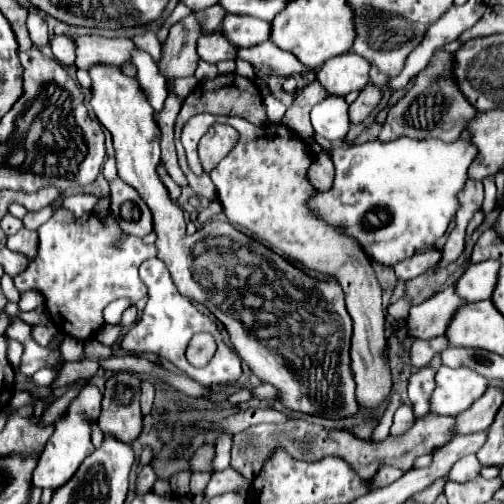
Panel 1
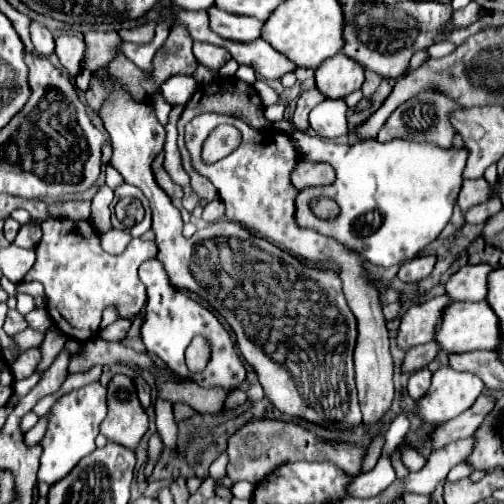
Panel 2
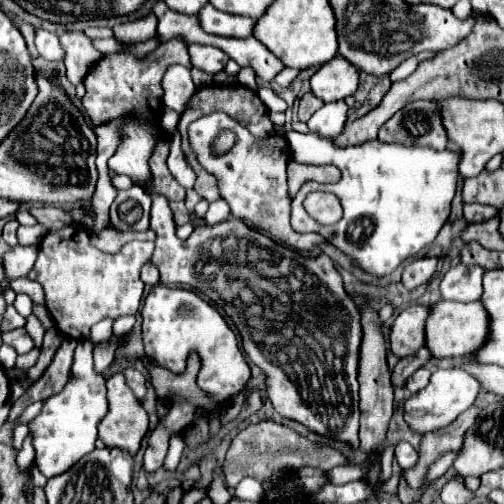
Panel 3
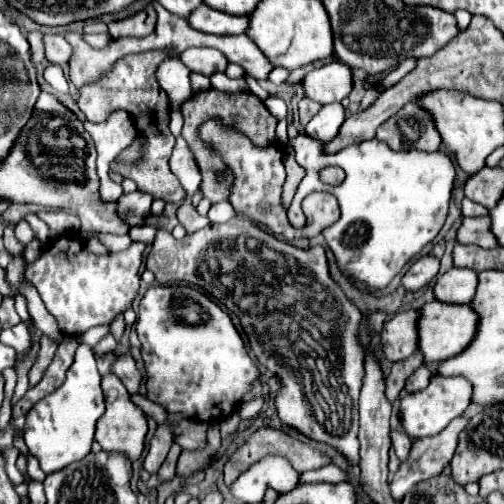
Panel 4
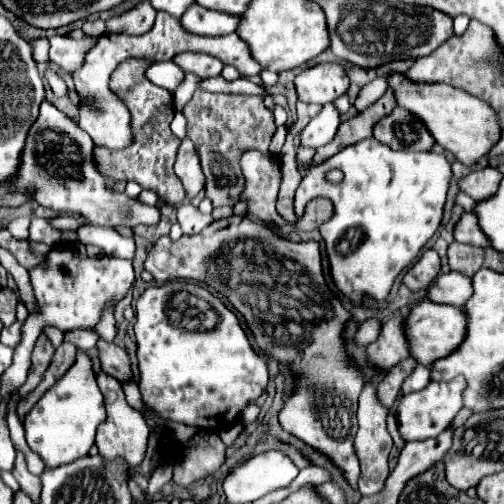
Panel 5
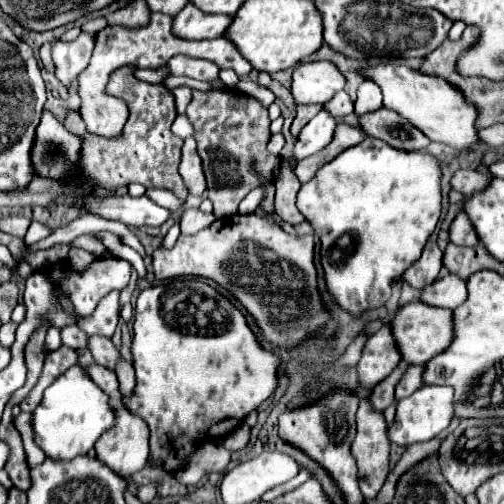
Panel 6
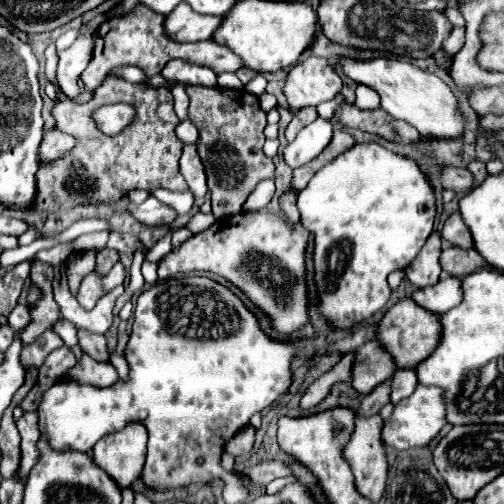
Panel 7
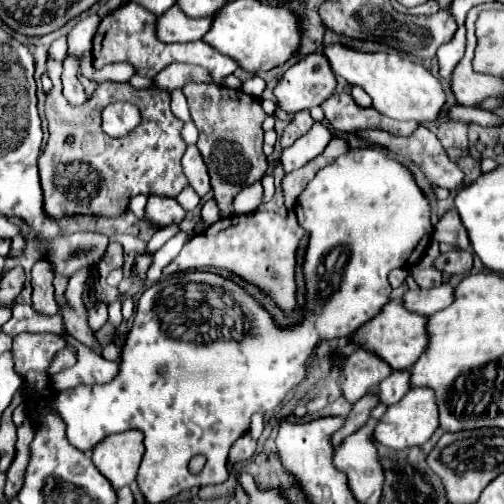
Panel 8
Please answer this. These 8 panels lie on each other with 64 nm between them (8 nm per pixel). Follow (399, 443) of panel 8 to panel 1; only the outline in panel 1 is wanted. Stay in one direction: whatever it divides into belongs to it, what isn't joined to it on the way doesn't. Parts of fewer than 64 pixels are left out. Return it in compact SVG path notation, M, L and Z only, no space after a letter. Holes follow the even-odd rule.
M442 366L436 372L436 390L430 400L430 410L440 416L458 416L468 410L486 388L486 378L474 370Z

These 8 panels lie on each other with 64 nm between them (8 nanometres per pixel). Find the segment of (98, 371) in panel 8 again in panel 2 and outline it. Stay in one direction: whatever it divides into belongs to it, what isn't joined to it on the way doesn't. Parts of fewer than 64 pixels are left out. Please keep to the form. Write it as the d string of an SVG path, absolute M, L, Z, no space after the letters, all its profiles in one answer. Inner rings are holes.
M116 374L108 384L108 414L100 424L100 432L130 450L148 430L146 410L140 406L136 386L130 376Z

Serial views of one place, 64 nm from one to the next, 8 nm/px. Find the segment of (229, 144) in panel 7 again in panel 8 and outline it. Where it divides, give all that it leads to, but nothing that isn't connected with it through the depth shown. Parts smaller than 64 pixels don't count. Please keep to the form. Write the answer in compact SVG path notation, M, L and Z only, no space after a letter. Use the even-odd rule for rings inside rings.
M186 84L182 90L188 98L192 122L200 130L196 146L204 158L204 164L208 166L210 184L220 210L220 218L232 216L234 196L244 186L262 180L262 176L268 170L268 160L262 152L262 122L266 114L260 106L260 98L218 84Z

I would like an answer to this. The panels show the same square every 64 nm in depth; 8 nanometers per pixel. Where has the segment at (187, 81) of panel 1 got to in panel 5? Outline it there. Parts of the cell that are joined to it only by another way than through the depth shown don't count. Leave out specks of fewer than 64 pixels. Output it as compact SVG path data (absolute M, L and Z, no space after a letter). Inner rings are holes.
M172 60L170 62L156 62L154 66L148 68L148 80L152 80L154 84L158 84L174 94L174 90L184 80L184 70L178 64L174 64Z

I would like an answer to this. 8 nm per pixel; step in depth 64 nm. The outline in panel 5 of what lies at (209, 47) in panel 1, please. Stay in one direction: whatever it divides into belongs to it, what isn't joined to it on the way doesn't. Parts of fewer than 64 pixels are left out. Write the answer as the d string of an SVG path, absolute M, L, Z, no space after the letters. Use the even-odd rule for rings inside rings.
M182 52L174 58L174 62L184 70L184 72L192 72L198 74L202 78L212 78L218 76L224 68L224 62L218 60L212 54L204 54L204 52Z

